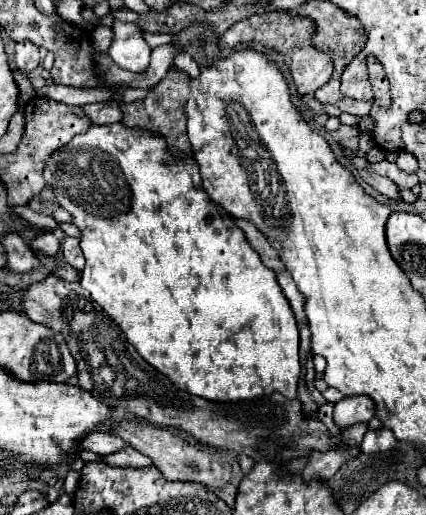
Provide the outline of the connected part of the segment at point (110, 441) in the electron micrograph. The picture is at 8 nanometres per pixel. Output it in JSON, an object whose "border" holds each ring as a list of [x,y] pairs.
{"border":[[[91,432],[91,434],[87,434],[87,438],[83,438],[83,442],[79,446],[83,450],[91,450],[99,456],[105,456],[105,454],[111,454],[111,452],[125,448],[127,444],[109,432]]]}

